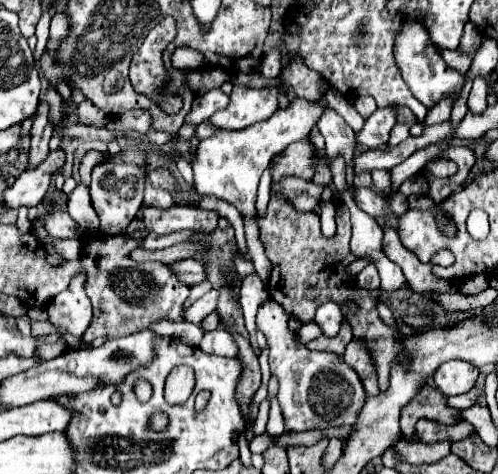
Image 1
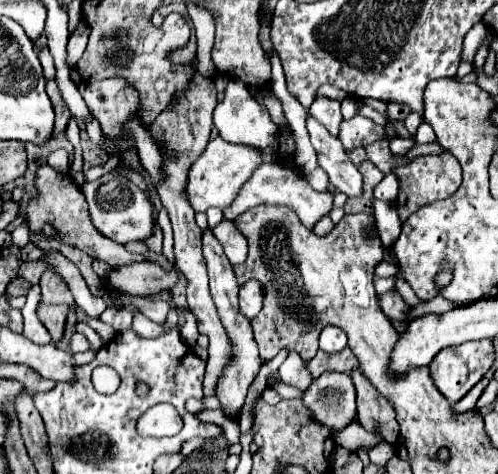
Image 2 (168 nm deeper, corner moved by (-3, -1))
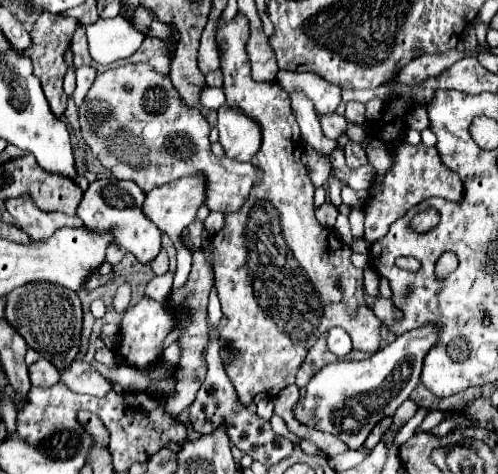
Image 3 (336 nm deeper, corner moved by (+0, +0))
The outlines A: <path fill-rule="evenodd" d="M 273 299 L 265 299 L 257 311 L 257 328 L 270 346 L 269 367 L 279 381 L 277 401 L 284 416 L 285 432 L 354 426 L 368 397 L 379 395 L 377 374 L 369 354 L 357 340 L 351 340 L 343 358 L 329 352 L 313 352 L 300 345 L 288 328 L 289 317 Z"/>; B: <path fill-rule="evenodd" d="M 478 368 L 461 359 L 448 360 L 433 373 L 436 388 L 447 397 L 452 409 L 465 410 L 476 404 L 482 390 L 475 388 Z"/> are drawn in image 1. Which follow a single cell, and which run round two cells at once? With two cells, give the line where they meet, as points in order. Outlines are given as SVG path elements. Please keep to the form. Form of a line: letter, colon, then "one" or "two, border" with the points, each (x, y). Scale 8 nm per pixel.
A: two, border (343, 358), (355, 372), (363, 387), (366, 398)
B: two, border (474, 387), (465, 393), (447, 397)

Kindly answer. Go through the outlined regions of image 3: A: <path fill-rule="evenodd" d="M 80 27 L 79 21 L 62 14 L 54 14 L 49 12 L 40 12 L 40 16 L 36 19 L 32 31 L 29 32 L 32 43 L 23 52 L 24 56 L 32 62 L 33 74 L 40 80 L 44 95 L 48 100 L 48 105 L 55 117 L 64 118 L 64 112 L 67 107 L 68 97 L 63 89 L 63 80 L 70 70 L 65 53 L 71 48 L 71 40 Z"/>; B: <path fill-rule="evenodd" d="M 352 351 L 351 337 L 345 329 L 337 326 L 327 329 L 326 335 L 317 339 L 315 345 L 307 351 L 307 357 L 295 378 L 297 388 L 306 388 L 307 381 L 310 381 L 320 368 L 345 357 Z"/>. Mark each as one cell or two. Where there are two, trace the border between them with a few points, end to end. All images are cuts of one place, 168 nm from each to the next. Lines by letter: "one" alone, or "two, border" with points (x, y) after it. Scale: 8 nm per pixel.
A: one
B: two, border (326, 335), (327, 347), (338, 358)

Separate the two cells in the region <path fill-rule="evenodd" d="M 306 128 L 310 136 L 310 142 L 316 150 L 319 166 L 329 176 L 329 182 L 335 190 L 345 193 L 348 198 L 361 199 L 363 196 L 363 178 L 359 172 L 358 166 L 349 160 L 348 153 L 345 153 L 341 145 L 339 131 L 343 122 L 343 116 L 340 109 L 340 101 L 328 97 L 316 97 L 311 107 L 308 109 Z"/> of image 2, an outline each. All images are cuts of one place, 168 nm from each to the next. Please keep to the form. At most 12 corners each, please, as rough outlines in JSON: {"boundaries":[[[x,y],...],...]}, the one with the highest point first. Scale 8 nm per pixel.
{"boundaries":[[[316,97],[308,110],[331,136],[344,120],[339,100]],[[318,120],[306,128],[319,166],[348,198],[364,193],[361,172]]]}

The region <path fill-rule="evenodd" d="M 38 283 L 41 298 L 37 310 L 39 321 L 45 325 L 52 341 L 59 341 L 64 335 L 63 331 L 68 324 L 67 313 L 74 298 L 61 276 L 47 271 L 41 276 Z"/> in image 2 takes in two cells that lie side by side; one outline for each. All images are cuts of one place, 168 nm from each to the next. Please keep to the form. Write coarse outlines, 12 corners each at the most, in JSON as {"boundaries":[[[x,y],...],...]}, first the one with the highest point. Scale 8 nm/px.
{"boundaries":[[[47,271],[40,303],[70,307],[74,298],[61,276]],[[41,303],[39,321],[52,341],[59,341],[68,324],[69,305]]]}

